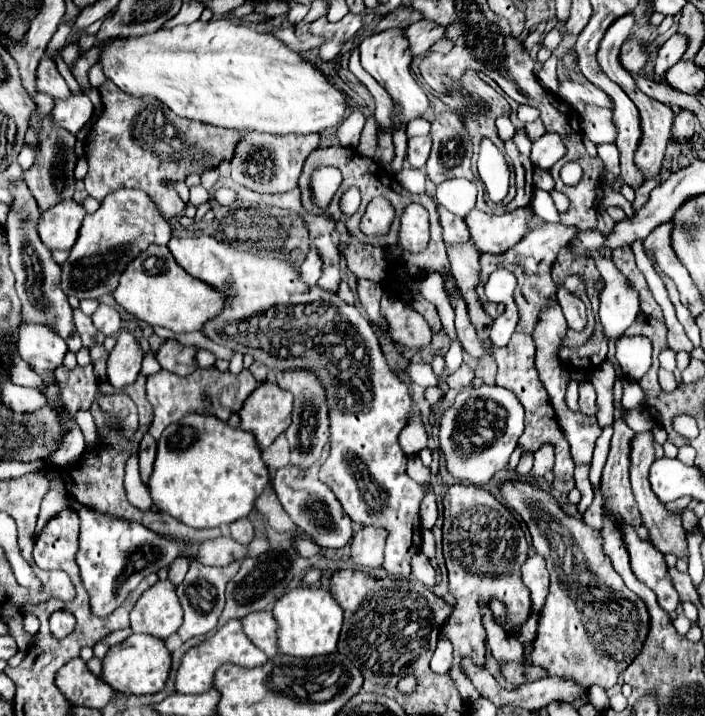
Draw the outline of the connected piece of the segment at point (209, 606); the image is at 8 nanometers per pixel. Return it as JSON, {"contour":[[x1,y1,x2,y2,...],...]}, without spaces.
{"contour":[[192,561,190,571,186,573,184,581,178,585,178,597,184,609,184,623,178,629,178,635,182,641,188,641,190,637,206,635,216,627,218,617,224,609,224,587,238,573,238,567,240,567,240,561,234,561,228,567,204,567]]}

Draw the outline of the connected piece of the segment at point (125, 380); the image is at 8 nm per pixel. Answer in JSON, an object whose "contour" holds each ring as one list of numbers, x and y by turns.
{"contour":[[120,331,118,343,110,353,110,371,106,371,110,383,114,383,114,387,124,387,134,383,134,379,140,373,142,357,144,351,136,341,136,337,130,331]]}

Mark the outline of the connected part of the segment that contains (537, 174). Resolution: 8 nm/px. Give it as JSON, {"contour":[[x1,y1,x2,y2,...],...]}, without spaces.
{"contour":[[535,167,533,170,533,183,537,189,547,192,554,189,554,180,548,170]]}

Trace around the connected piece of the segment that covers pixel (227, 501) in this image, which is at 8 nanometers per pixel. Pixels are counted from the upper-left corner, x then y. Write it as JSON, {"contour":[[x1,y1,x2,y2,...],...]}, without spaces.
{"contour":[[186,415,164,429,158,441,154,471,148,479,148,491,160,511,188,527,208,529,246,519,268,483,268,467,250,431,230,427,218,417]]}

